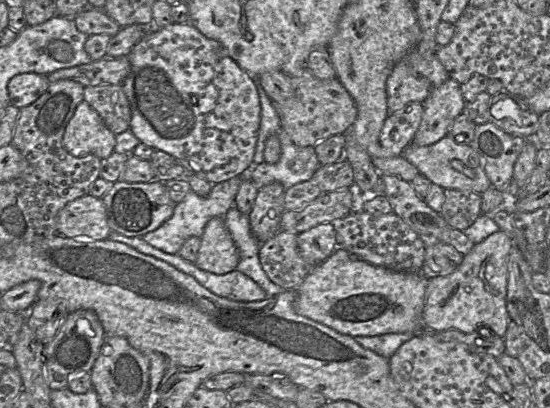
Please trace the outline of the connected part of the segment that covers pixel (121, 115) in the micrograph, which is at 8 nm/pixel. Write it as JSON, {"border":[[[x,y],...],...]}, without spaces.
{"border":[[[103,84],[85,87],[86,101],[115,134],[130,129],[131,108],[122,84]]]}

